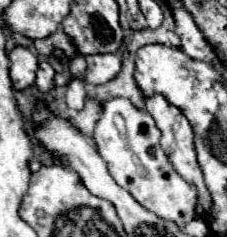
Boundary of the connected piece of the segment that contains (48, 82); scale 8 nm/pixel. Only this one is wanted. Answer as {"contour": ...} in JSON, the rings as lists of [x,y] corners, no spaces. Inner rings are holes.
{"contour":[[[46,58],[40,60],[40,70],[38,70],[38,76],[36,76],[36,86],[42,94],[50,92],[54,88],[54,68],[46,62]]]}

